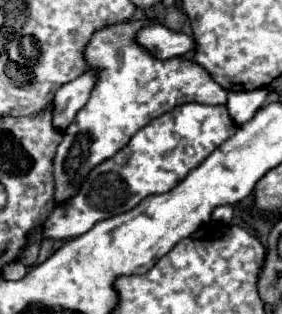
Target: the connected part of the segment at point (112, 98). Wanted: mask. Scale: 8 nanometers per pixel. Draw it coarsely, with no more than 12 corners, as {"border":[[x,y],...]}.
{"border":[[144,22],[98,30],[98,70],[54,156],[56,206],[152,118],[224,104],[196,62],[156,60]]}

